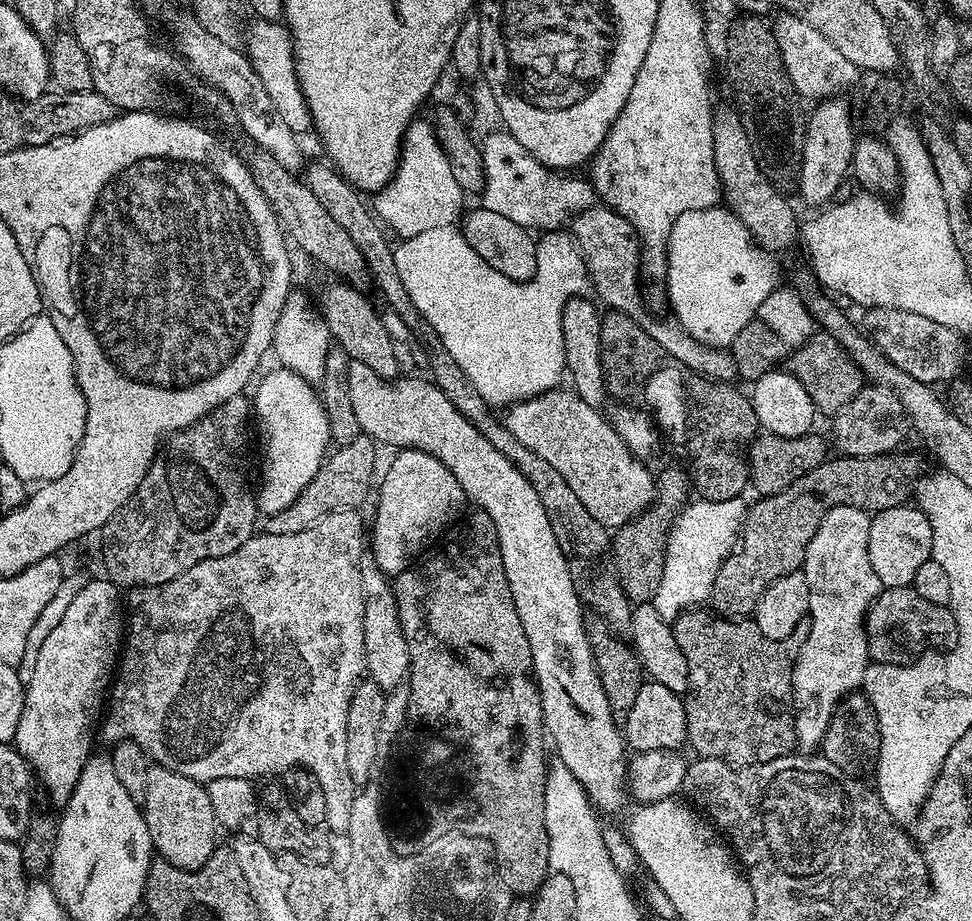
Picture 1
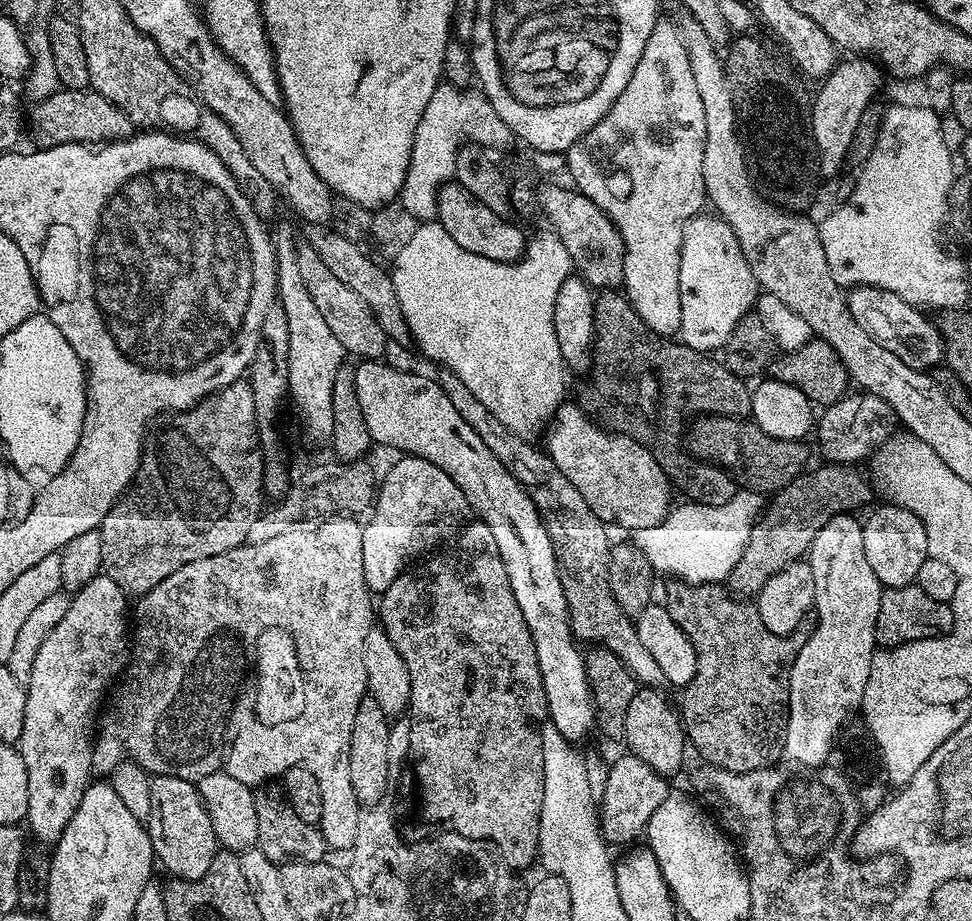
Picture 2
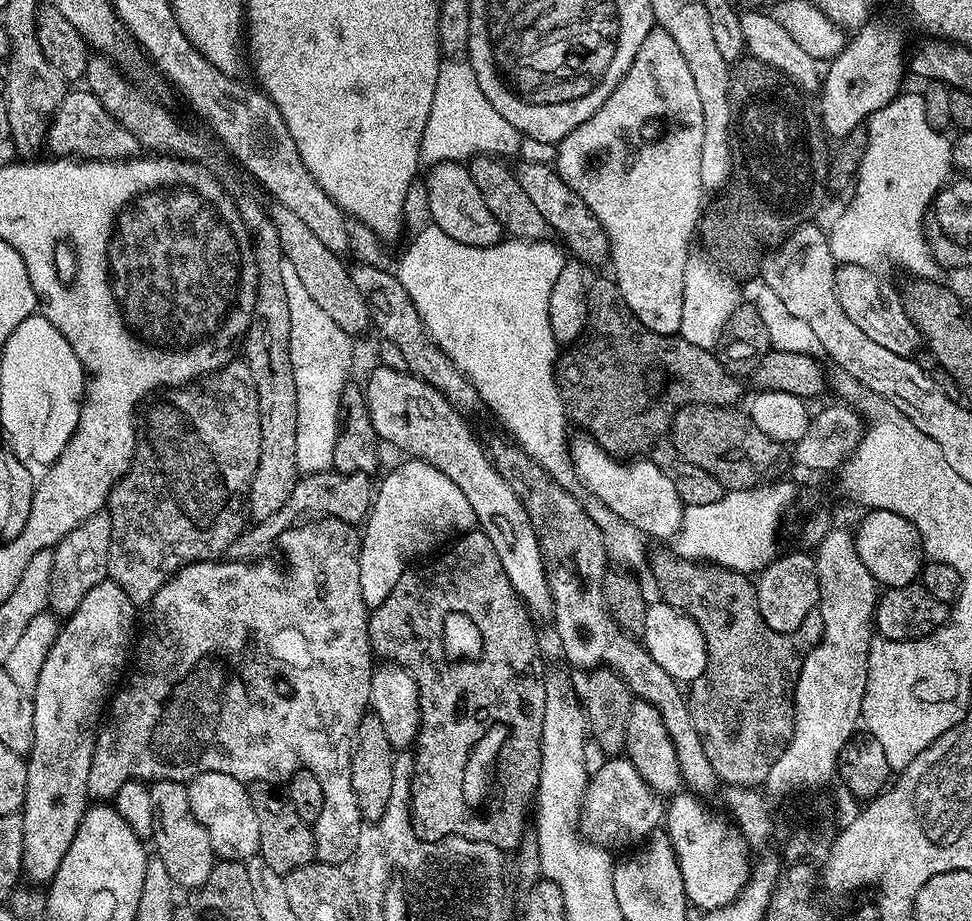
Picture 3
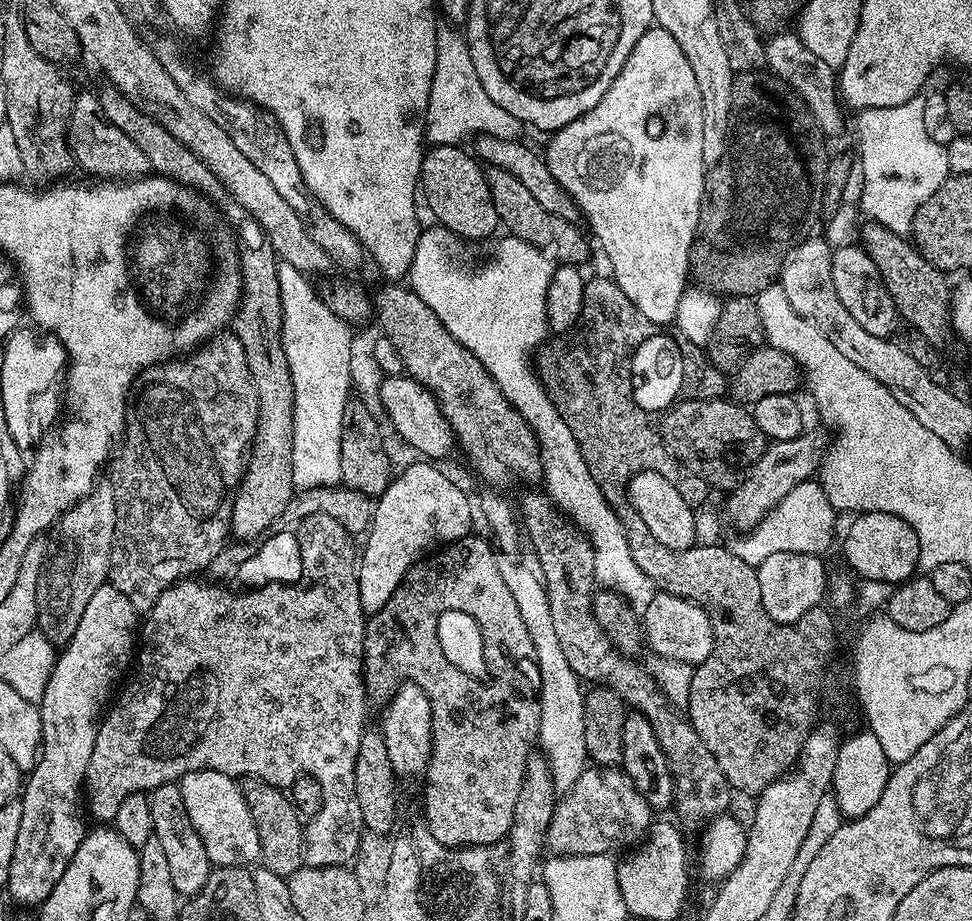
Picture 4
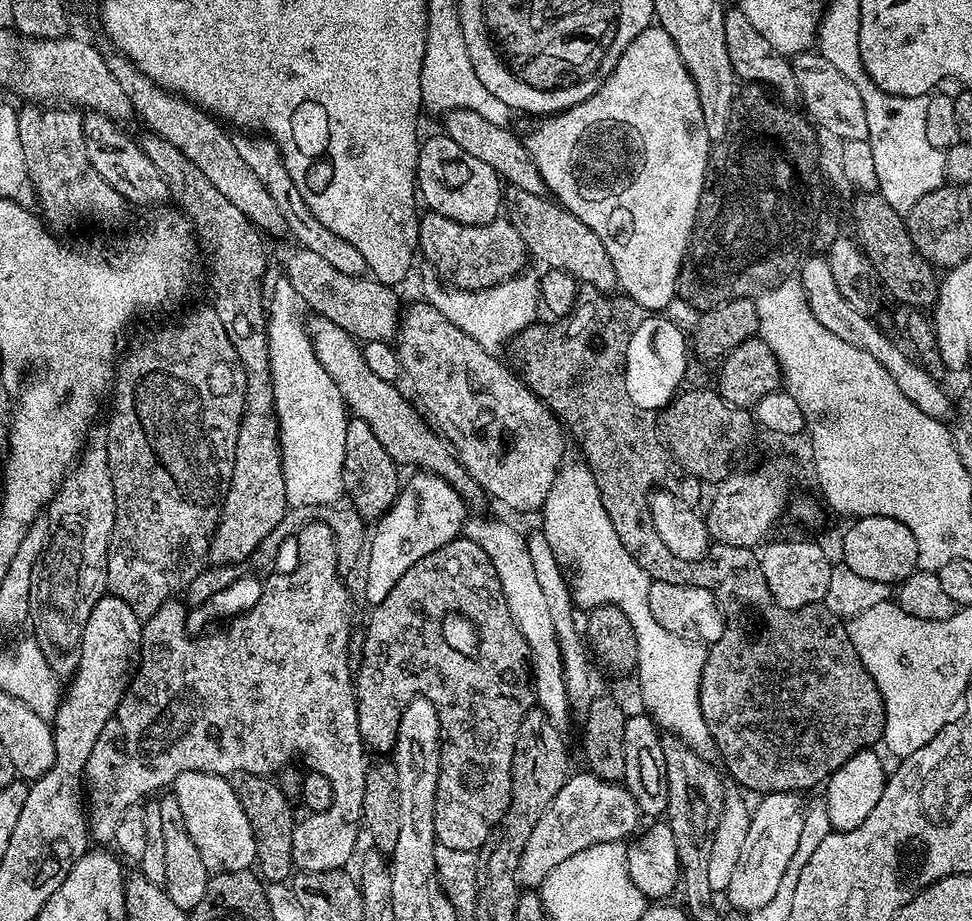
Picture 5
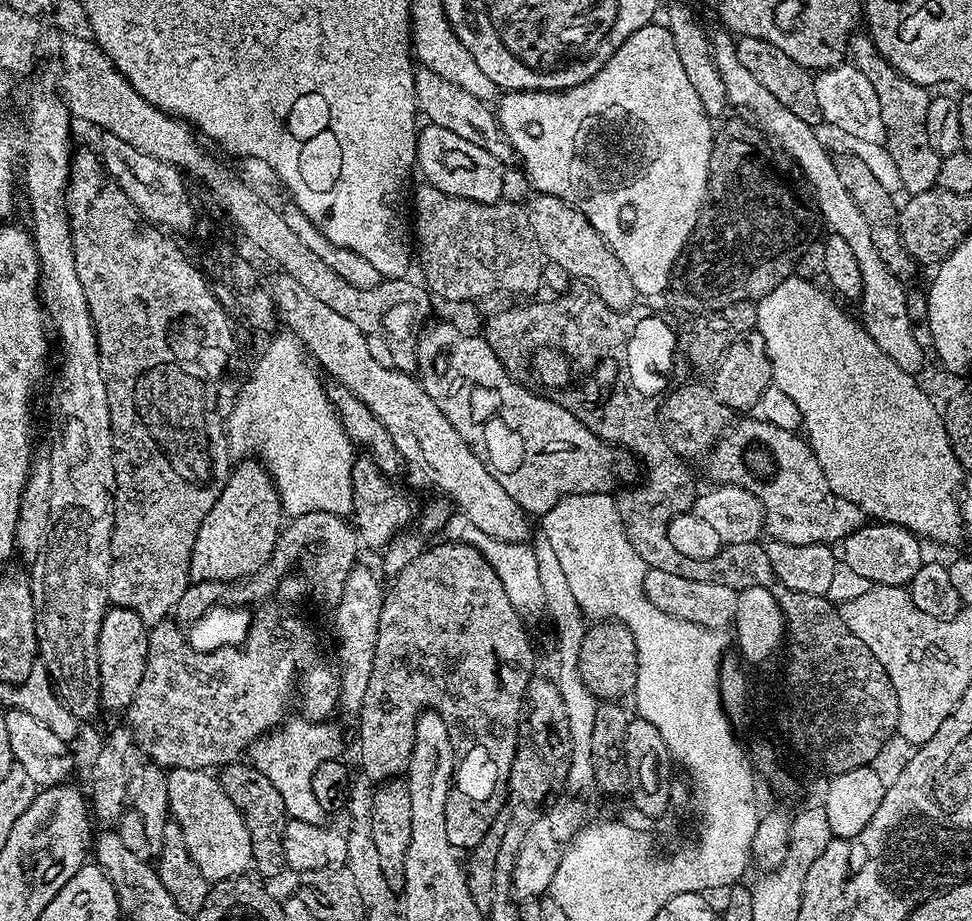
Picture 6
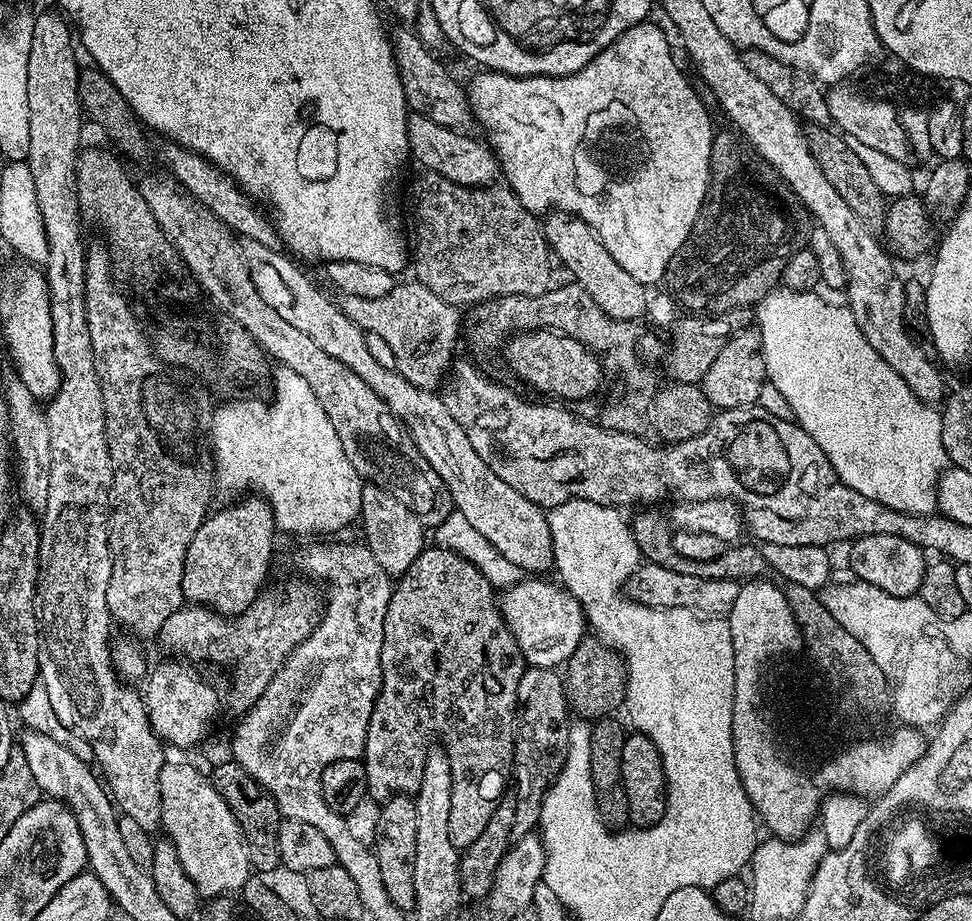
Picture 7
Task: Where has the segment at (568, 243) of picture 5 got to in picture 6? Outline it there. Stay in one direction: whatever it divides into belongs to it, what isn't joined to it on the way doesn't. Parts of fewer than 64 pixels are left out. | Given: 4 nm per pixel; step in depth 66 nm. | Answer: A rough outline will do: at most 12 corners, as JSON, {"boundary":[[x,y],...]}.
{"boundary":[[533,195],[545,261],[615,312],[637,303],[626,266],[562,198]]}

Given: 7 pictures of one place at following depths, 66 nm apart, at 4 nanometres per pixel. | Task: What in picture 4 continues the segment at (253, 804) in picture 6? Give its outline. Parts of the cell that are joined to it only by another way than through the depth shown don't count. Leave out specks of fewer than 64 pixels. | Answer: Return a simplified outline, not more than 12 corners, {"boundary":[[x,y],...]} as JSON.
{"boundary":[[239,781],[259,863],[290,877],[305,867],[302,817],[277,785]]}

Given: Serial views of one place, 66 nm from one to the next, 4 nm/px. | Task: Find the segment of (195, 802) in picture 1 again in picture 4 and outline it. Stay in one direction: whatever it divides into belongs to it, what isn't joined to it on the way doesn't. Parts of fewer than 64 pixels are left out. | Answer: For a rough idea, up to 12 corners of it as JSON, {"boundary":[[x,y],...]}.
{"boundary":[[179,783],[151,789],[153,836],[174,890],[197,896],[214,865]]}

